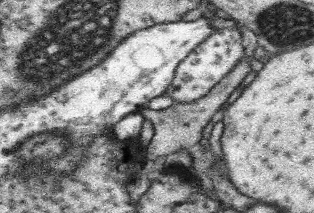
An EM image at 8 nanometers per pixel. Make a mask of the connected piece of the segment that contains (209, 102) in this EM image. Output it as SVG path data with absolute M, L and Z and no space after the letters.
M236 21L239 29L242 31L243 41L246 49L246 56L241 60L241 63L227 75L223 81L220 81L210 92L209 95L198 99L197 101L191 101L187 103L176 102L165 108L164 110L151 110L148 108L144 108L141 112L146 117L147 120L153 123L153 127L155 127L155 133L151 143L148 145L146 159L147 162L150 162L157 157L161 157L161 155L169 155L170 153L186 149L189 150L194 148L199 139L203 137L201 133L203 133L203 129L211 123L211 119L213 119L213 115L221 109L221 105L231 97L231 93L233 91L237 91L237 87L239 87L239 83L251 73L251 63L249 63L249 59L253 58L255 55L255 51L257 51L257 47L259 47L258 37L256 33L244 23L240 23L240 21Z

